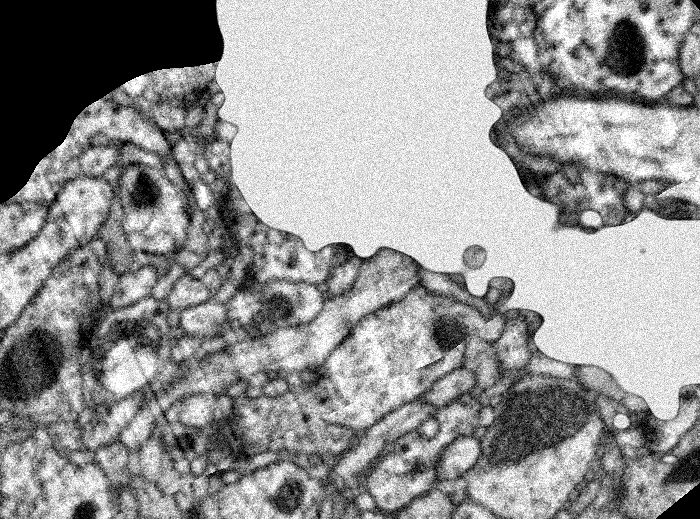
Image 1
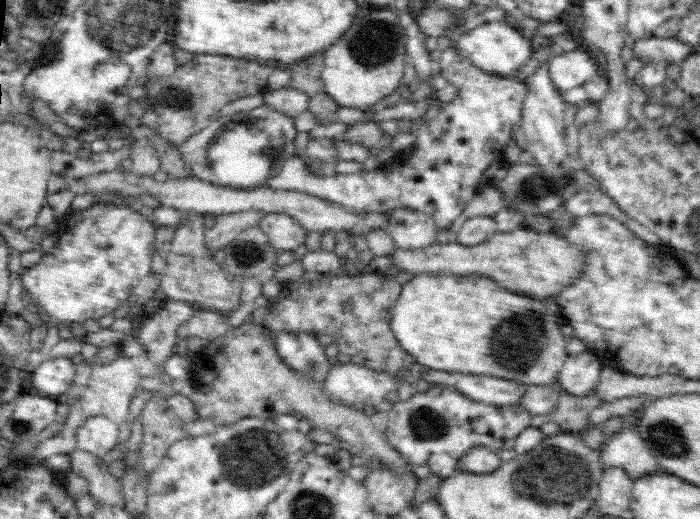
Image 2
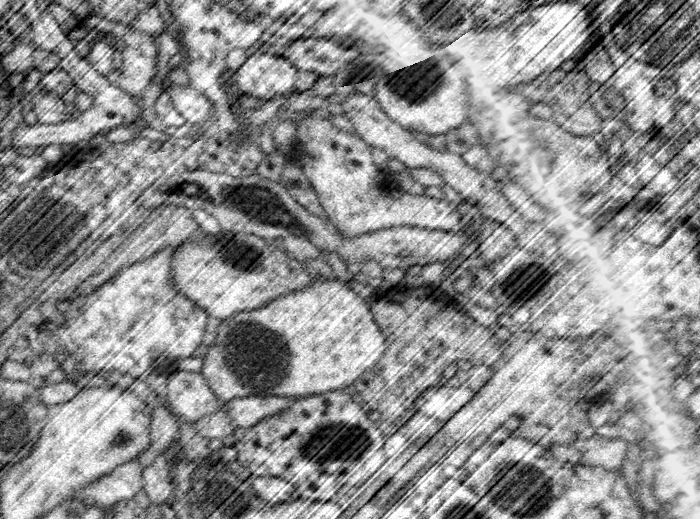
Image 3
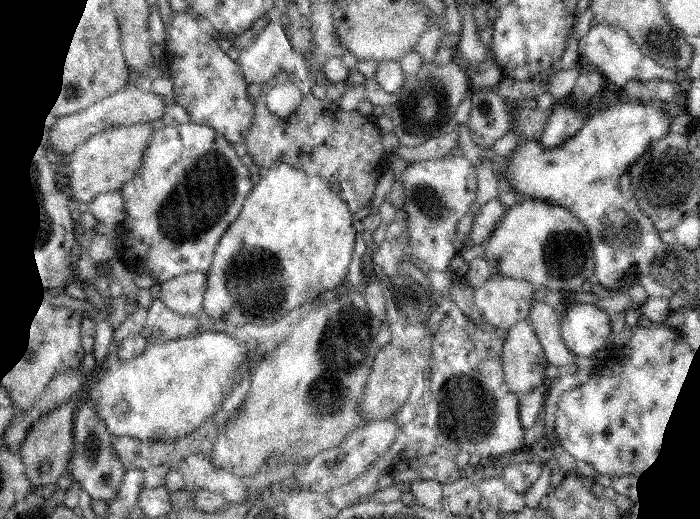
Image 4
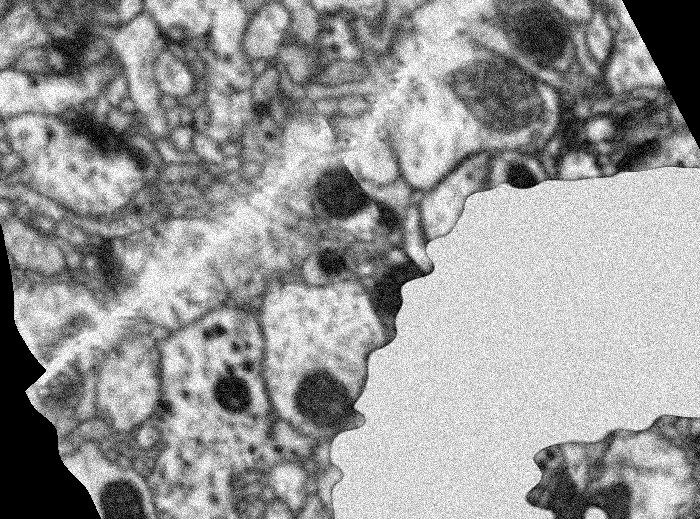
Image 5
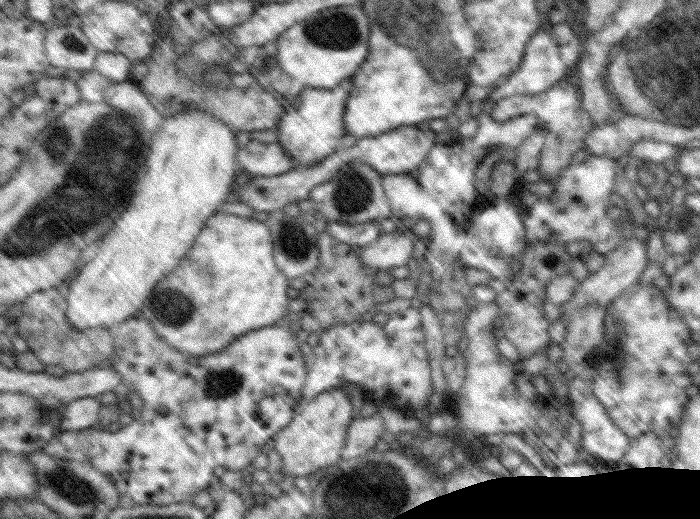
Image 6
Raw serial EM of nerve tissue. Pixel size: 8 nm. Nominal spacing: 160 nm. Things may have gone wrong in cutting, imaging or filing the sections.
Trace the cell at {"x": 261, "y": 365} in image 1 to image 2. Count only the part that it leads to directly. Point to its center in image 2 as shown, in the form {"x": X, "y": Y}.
{"x": 539, "y": 264}

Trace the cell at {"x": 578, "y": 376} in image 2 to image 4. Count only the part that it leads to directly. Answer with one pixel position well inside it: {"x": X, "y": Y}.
{"x": 163, "y": 324}

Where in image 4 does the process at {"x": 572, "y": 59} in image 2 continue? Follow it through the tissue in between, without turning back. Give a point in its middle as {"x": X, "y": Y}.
{"x": 524, "y": 363}

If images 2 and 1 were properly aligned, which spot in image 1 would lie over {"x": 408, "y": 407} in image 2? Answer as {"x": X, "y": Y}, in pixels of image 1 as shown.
{"x": 386, "y": 464}

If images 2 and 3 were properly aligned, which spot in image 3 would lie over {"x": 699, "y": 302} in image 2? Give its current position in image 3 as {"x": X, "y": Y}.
{"x": 82, "y": 309}

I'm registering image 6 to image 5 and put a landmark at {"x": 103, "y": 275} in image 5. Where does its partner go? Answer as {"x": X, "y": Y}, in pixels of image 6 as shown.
{"x": 413, "y": 434}

